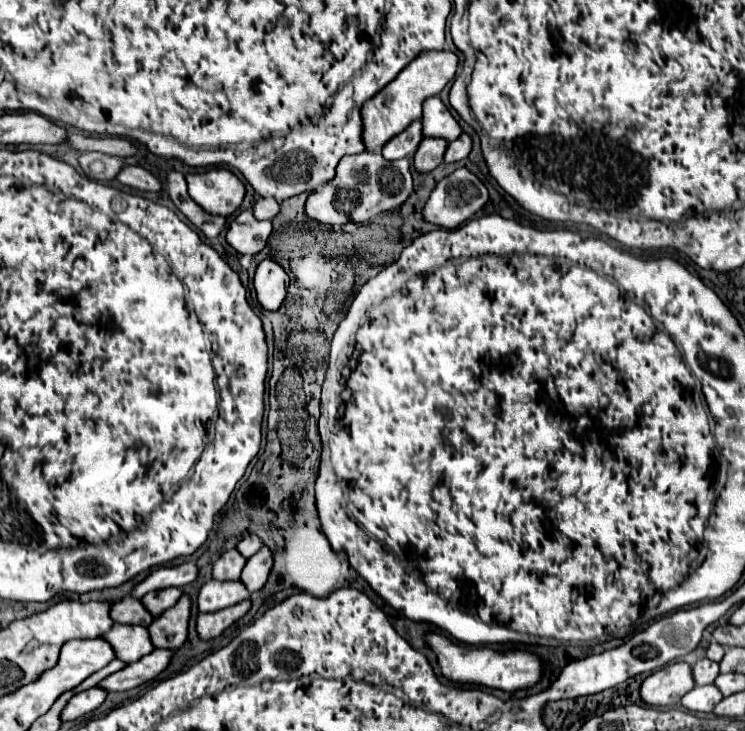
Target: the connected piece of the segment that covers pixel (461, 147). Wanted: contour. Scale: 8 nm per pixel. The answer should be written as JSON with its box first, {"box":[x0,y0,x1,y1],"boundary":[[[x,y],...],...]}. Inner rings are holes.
{"box":[445,133,473,163],"boundary":[[[463,133],[459,139],[449,143],[447,153],[445,153],[445,163],[453,163],[453,161],[461,161],[461,159],[469,157],[471,147],[473,147],[473,139],[467,133]]]}

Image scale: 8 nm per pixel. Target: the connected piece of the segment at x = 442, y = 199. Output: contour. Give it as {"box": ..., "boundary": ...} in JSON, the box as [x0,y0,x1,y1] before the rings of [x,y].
{"box":[423,169,489,229],"boundary":[[[457,169],[449,177],[445,177],[437,183],[437,187],[433,189],[429,201],[425,203],[423,215],[425,215],[427,221],[431,221],[439,227],[455,229],[461,223],[465,223],[467,219],[471,219],[487,203],[487,199],[489,199],[489,193],[487,193],[485,183],[475,173],[471,173],[469,169]]]}

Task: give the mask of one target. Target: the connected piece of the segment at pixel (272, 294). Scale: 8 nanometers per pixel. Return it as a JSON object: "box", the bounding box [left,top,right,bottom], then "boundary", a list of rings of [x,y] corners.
{"box":[253,259,289,311],"boundary":[[[263,259],[257,265],[253,285],[255,285],[257,299],[265,309],[275,311],[281,307],[287,293],[285,291],[287,283],[289,283],[289,275],[275,259]]]}

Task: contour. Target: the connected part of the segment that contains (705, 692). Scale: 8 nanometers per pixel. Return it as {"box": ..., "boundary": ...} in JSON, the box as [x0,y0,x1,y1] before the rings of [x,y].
{"box":[681,683,723,713],"boundary":[[[711,683],[703,687],[691,689],[683,699],[681,705],[685,705],[689,711],[701,711],[701,713],[711,713],[713,707],[723,699],[721,691]]]}

